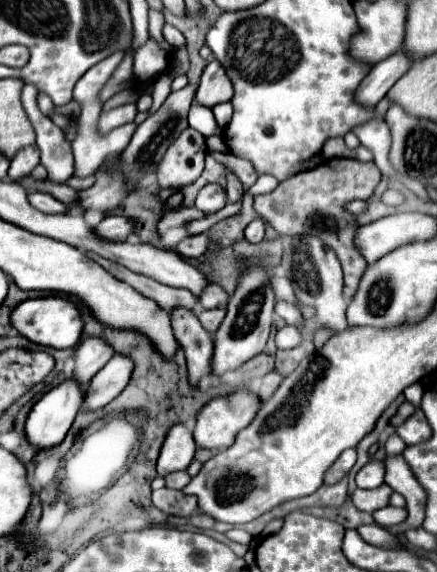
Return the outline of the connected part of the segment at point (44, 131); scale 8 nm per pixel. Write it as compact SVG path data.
M24 85L22 107L36 131L36 145L42 151L42 165L48 171L48 181L66 183L74 173L74 159L70 141L64 139L62 129L56 127L36 105L38 89L34 85Z

